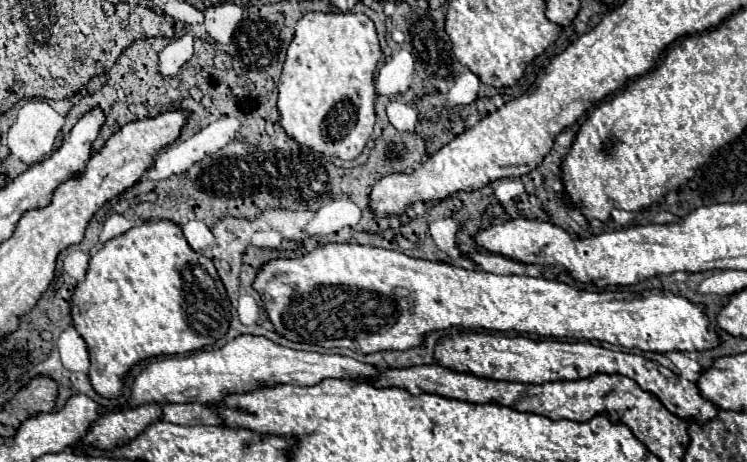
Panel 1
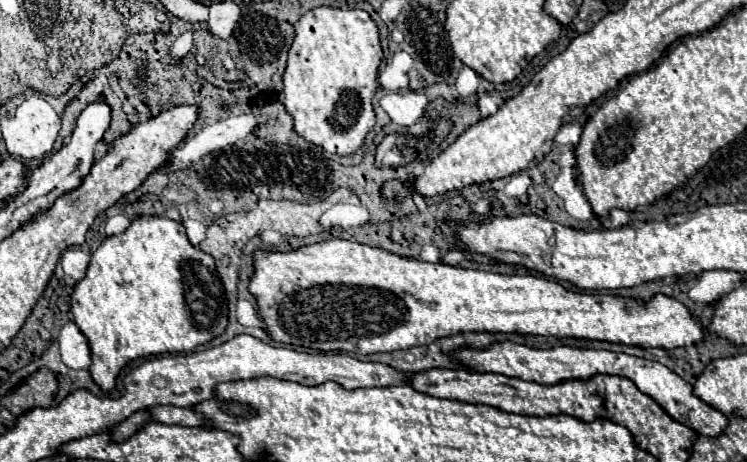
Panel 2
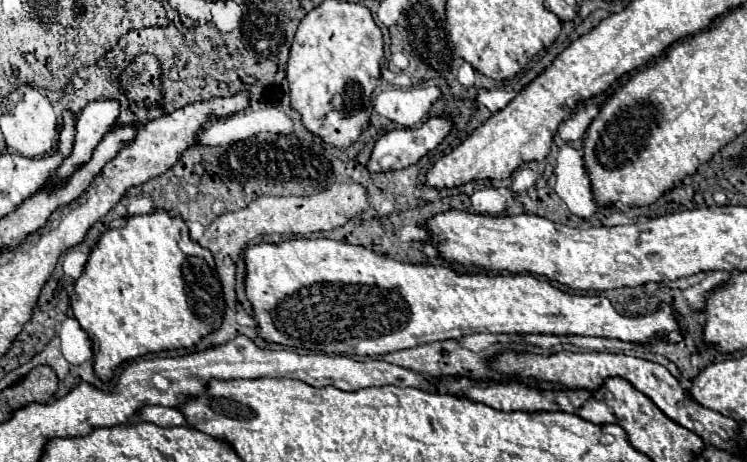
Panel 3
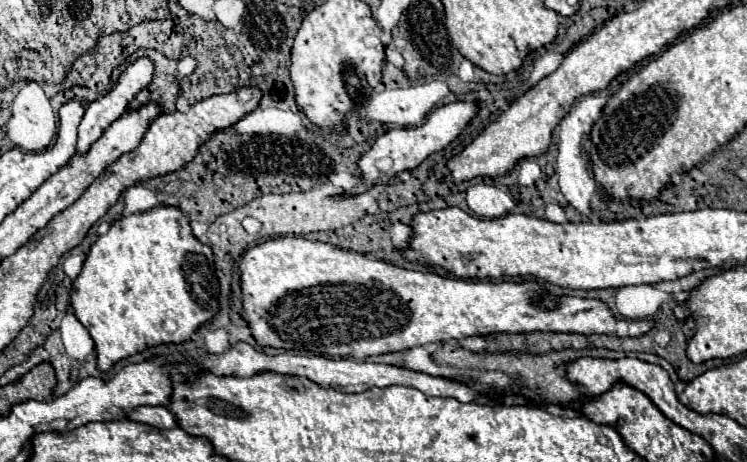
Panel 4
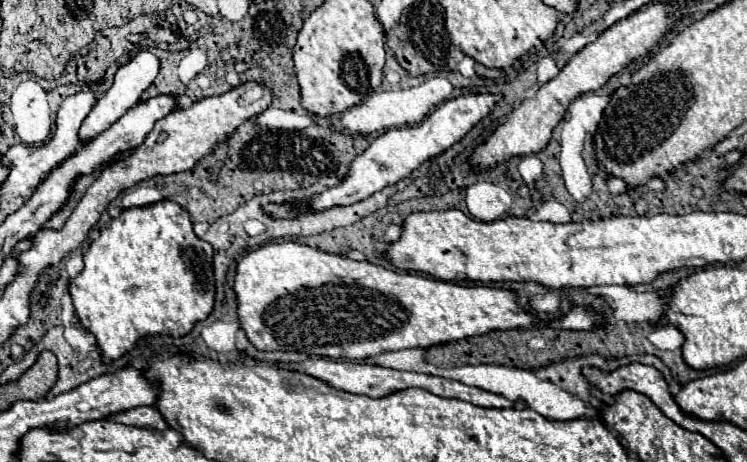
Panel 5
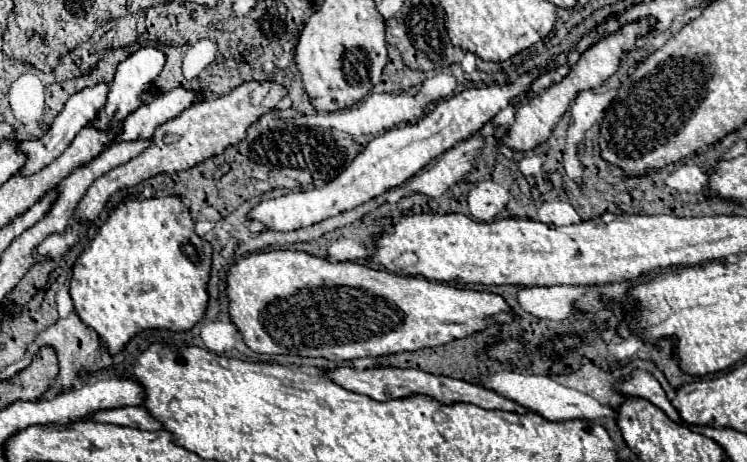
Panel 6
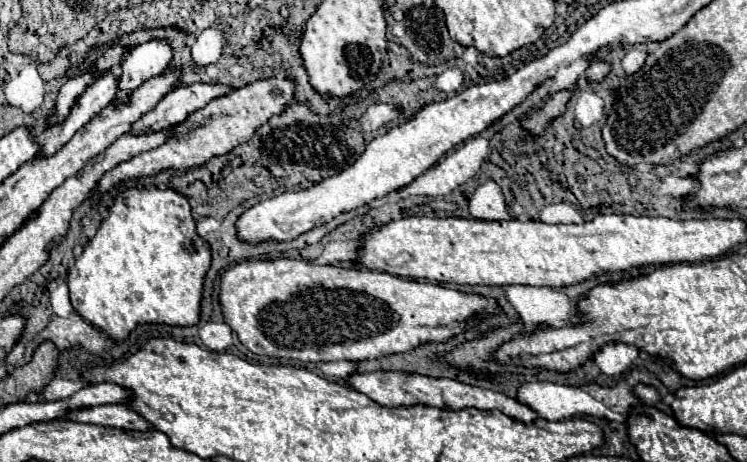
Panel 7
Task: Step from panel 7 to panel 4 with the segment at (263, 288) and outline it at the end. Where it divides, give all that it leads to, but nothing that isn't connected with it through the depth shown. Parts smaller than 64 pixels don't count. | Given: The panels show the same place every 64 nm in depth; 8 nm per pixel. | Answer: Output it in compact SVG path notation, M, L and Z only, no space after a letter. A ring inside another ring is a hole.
M278 238L258 244L244 252L240 262L242 318L246 320L258 346L310 352L320 356L358 358L400 352L430 342L460 340L466 336L486 336L494 332L578 332L578 334L614 334L640 336L648 332L652 320L618 320L600 300L562 296L556 310L546 310L534 304L534 294L542 294L532 282L476 282L456 280L434 272L414 272L392 264L370 260L364 254L334 248L324 242L304 238Z

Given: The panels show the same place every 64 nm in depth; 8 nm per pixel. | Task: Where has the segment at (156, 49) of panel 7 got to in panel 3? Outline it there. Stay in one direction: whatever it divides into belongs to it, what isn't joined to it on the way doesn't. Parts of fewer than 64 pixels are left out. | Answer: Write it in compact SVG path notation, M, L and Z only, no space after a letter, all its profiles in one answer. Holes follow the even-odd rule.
M106 100L106 102L90 102L78 116L76 122L76 142L72 154L64 160L64 164L48 178L48 182L58 182L68 178L78 166L90 160L92 150L102 140L102 136L116 124L116 118L120 114L120 102L118 100Z

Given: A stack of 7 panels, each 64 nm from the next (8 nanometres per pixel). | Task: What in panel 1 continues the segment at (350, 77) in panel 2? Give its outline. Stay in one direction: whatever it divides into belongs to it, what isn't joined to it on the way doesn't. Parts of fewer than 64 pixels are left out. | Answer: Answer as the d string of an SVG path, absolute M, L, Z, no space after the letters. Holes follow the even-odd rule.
M306 12L288 46L278 84L280 124L298 144L324 156L354 160L376 122L374 72L382 56L374 22L356 12Z

